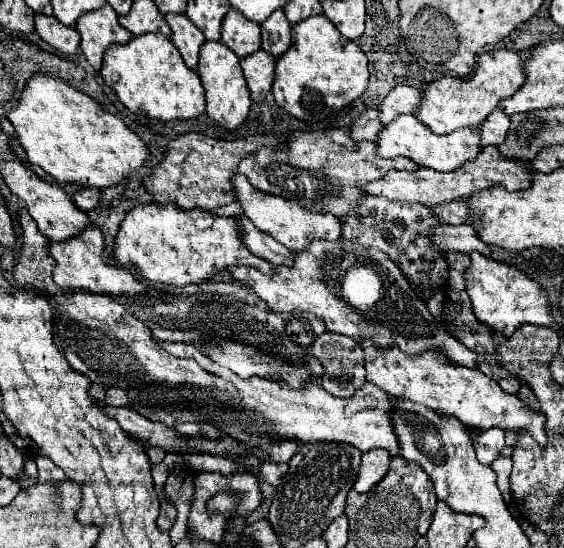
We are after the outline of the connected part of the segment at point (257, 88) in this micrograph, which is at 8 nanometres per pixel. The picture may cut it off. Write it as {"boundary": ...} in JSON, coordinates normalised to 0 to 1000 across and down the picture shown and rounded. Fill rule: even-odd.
{"boundary":[[[456,91],[452,99],[427,109],[427,124],[449,186],[466,186],[484,157],[488,102],[473,99],[470,91]]]}

